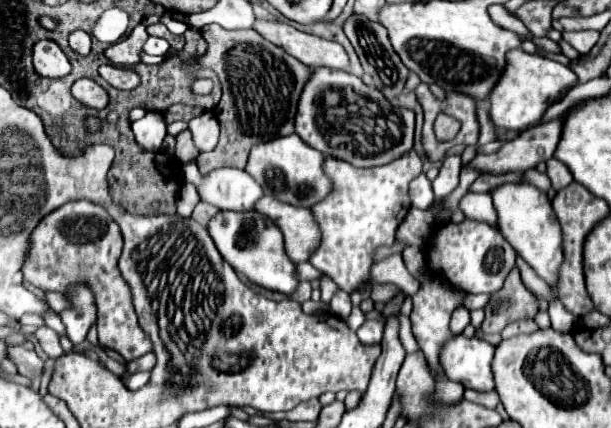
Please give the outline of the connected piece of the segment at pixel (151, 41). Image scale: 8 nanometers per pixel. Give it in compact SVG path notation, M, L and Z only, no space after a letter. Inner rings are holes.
M149 37L147 39L147 43L145 43L145 47L143 47L143 51L147 53L147 55L165 55L167 51L169 51L169 43L167 43L167 39L163 39L163 37Z

